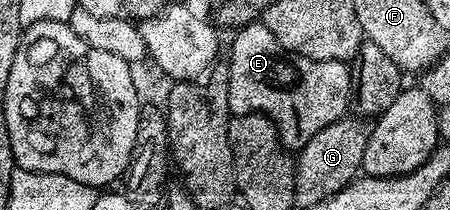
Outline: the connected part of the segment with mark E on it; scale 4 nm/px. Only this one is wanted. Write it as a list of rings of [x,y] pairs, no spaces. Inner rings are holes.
[[[263,22],[246,24],[236,29],[233,49],[229,52],[229,111],[233,116],[246,116],[260,112],[277,125],[278,131],[290,145],[300,145],[311,139],[319,130],[331,126],[331,122],[342,119],[351,108],[351,97],[355,92],[355,76],[350,65],[343,60],[312,60],[295,56],[279,46],[275,34],[267,30]]]

